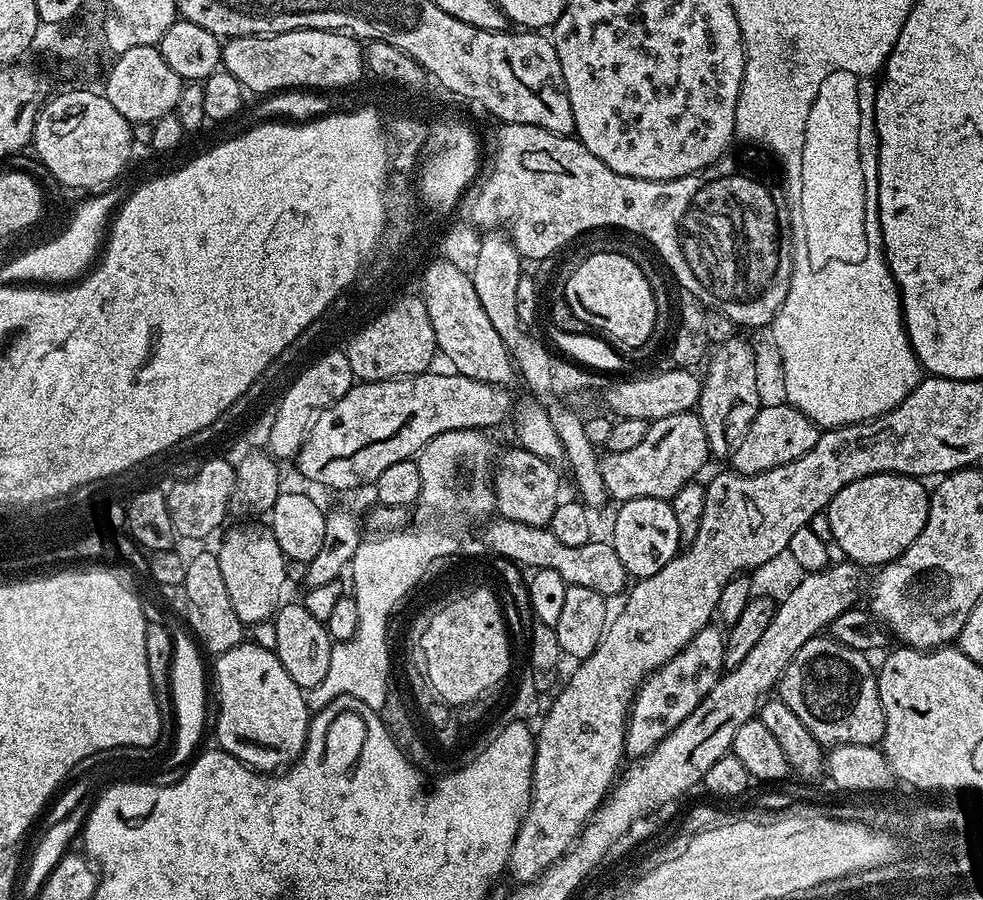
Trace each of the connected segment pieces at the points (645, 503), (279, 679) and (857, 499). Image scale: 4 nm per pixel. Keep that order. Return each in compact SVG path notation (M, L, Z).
M634 498L623 501L617 508L620 509L617 510L616 517L612 520L610 543L613 550L618 554L618 558L622 558L622 566L628 571L629 577L636 580L645 580L654 574L658 574L658 570L662 570L662 566L666 566L666 562L674 559L682 548L678 534L678 522L674 519L671 503L658 498Z
M241 642L230 650L219 653L216 660L216 696L220 699L220 713L216 716L216 740L223 751L229 752L250 768L265 774L284 770L297 760L308 737L310 709L305 689L300 688L286 674L286 666L275 651L263 649L253 642Z
M892 472L874 474L870 478L858 478L858 482L850 482L846 490L838 490L836 497L829 502L826 509L830 518L830 530L832 540L842 551L847 559L853 564L867 566L876 564L883 566L897 560L900 555L922 534L922 526L928 521L928 498L929 489L923 488L921 481L914 476L895 476Z

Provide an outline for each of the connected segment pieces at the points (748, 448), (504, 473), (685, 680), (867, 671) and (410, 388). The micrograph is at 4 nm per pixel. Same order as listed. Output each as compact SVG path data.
M787 402L780 404L765 403L760 413L754 418L750 430L746 430L746 438L738 442L738 446L731 454L730 468L733 472L741 472L753 476L766 470L774 470L786 462L794 462L794 458L802 458L806 450L818 442L821 429L806 414L802 414L795 406Z
M511 447L501 454L500 461L498 456L490 472L492 493L496 495L495 511L510 522L526 522L526 526L546 528L562 499L557 465L546 458L538 458L538 454L530 454L525 448Z
M715 626L703 628L674 658L666 662L657 672L652 672L644 679L636 696L632 699L632 711L628 713L628 728L624 731L624 750L629 757L645 756L654 746L690 714L710 694L710 690L720 681L725 671L723 662L725 633Z
M831 635L813 636L794 654L794 658L786 666L784 676L778 685L779 699L794 710L796 717L810 730L810 734L822 746L838 744L870 744L879 745L884 738L884 711L876 685L874 664L863 652L850 646L842 646Z
M436 371L419 372L417 376L399 376L393 380L356 382L350 391L338 398L338 402L322 410L319 418L312 423L304 445L294 457L294 464L300 467L301 474L324 488L372 486L382 470L394 466L394 462L413 459L438 434L463 428L489 430L495 424L502 423L508 415L508 419L513 415L512 396L507 387L459 374L447 376L444 372Z

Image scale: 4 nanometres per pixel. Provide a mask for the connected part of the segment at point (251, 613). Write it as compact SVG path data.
M242 522L230 529L225 541L217 549L222 578L225 579L227 594L238 618L246 626L269 621L281 603L282 590L287 585L287 559L278 546L269 525L262 522Z

